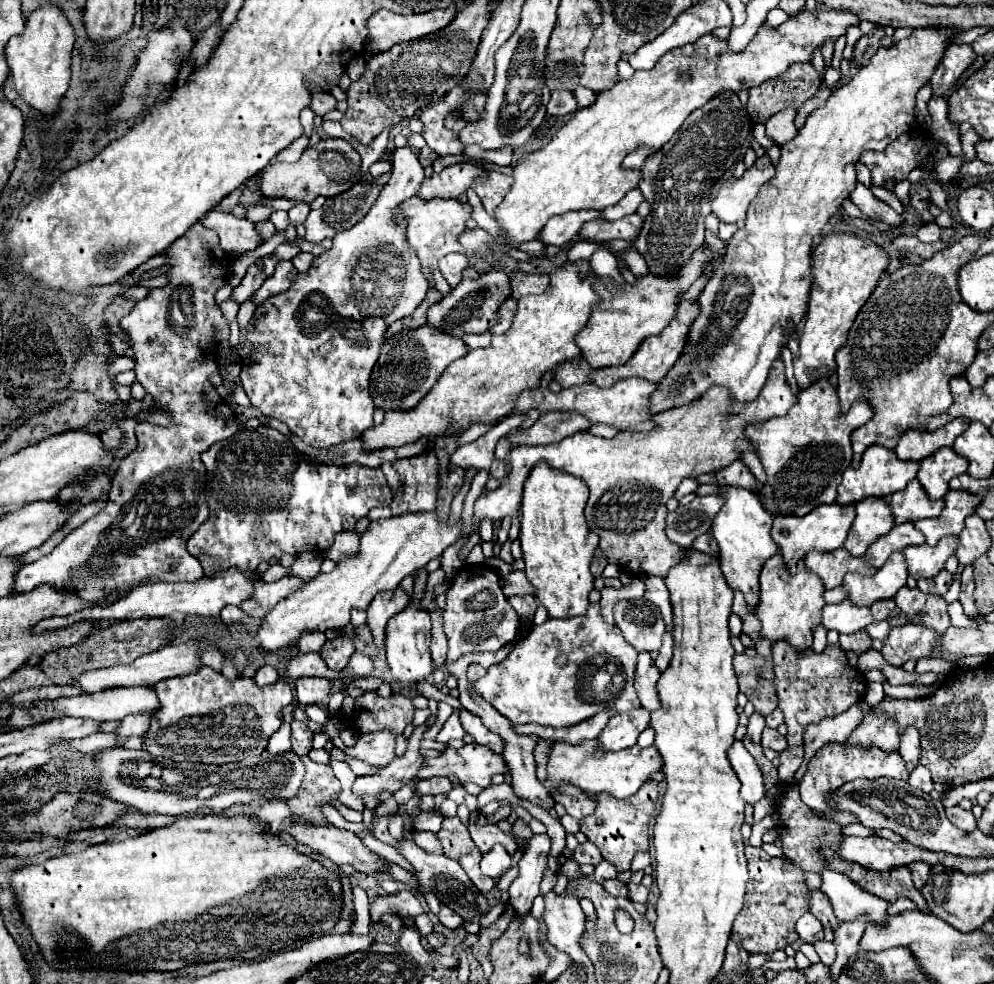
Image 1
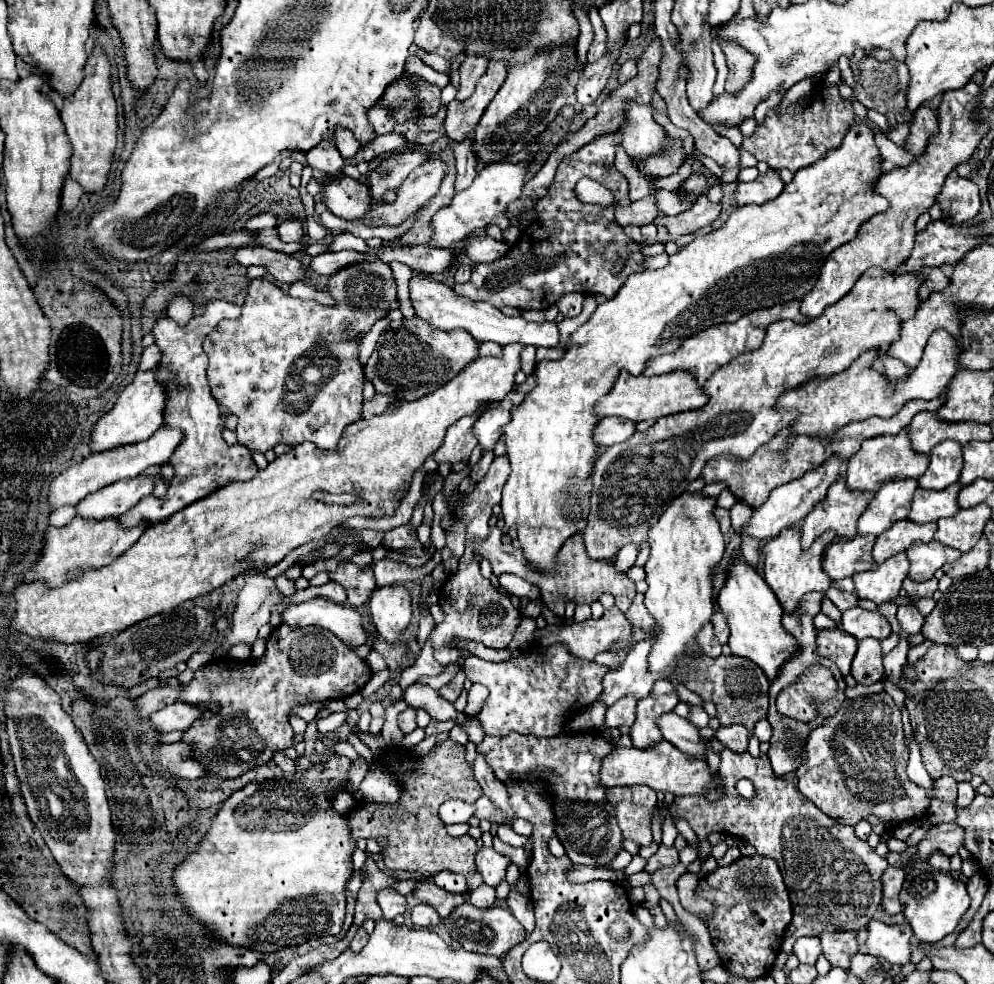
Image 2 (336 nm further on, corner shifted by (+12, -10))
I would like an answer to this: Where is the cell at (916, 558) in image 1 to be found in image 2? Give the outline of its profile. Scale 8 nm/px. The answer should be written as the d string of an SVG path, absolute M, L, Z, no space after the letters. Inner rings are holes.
M934 540L928 542L928 544L914 542L906 550L906 556L908 556L908 562L910 562L908 578L912 578L916 582L930 580L938 568L942 568L946 563L955 562L953 561L953 554L946 555L947 547L949 546L938 544Z

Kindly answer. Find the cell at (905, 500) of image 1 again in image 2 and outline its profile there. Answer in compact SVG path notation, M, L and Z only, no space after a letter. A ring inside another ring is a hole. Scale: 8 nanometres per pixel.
M952 484L940 492L918 488L912 498L912 508L910 508L908 520L926 524L926 522L936 522L940 518L954 516L960 510L956 506L958 490L960 490L960 484Z

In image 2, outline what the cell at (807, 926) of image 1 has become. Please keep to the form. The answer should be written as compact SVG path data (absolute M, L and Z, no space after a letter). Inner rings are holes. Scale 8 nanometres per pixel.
M816 936L798 938L794 944L794 954L798 956L798 960L802 964L816 964L816 958L822 954L820 938L816 938Z

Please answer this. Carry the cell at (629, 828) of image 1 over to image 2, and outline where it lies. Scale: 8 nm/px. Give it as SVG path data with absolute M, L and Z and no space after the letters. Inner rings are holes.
M618 786L606 790L608 802L614 806L622 838L636 842L638 846L652 844L650 818L656 806L656 792L648 786Z

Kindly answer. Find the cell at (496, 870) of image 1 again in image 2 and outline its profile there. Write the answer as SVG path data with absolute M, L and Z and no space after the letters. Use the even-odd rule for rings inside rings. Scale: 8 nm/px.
M480 884L476 890L470 892L470 900L474 906L492 906L496 900L496 888L488 884Z

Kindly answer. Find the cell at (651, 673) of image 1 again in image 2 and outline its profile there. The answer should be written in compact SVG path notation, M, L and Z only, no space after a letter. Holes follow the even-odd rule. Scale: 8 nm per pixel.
M658 680L654 684L652 694L642 698L636 706L636 722L630 728L630 738L634 746L652 746L652 742L660 742L662 734L658 730L656 720L672 712L678 704L678 694L668 680Z

